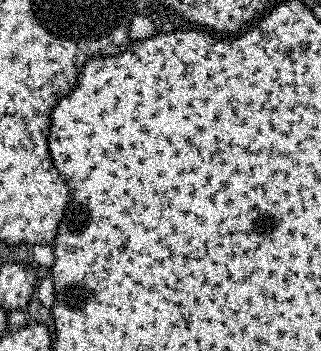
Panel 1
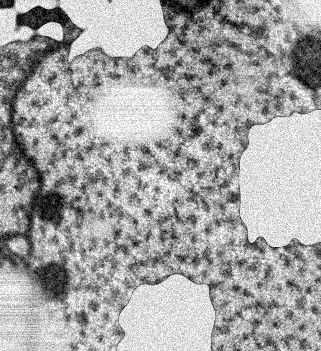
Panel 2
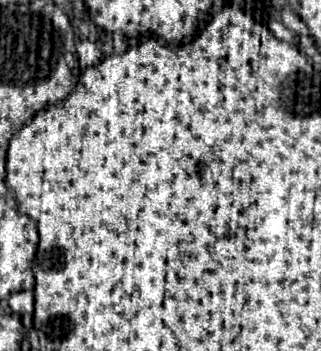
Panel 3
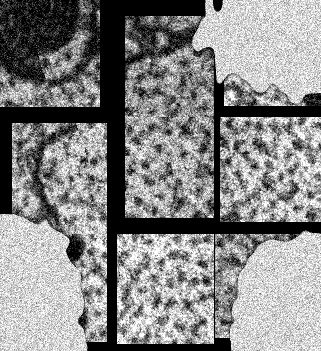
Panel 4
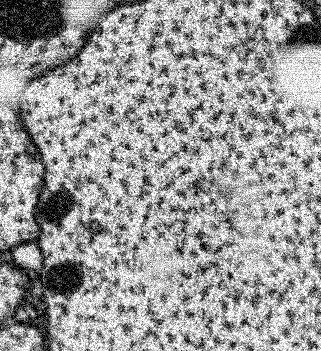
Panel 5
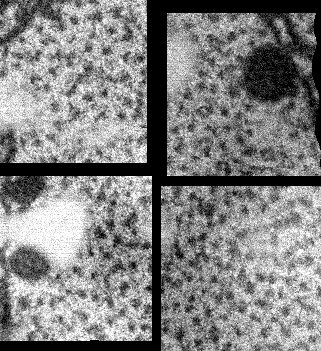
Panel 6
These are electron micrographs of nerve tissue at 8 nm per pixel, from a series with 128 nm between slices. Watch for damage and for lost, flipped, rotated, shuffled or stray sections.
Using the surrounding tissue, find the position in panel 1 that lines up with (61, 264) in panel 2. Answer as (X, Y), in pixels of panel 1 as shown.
(80, 279)

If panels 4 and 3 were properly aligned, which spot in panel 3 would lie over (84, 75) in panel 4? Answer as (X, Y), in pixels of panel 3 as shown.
(70, 108)

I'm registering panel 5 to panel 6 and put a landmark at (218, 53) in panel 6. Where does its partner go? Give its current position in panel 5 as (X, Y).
(250, 37)

